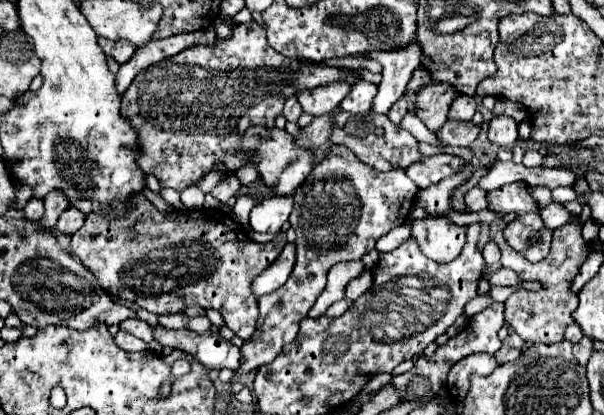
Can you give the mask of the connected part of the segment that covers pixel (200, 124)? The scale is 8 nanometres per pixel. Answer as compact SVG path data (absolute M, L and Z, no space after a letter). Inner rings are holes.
M250 20L246 24L234 24L232 34L224 40L216 38L212 46L196 44L192 48L182 50L180 54L160 60L140 72L130 88L122 96L122 118L132 124L138 134L138 166L144 174L154 174L164 188L184 190L202 178L206 172L212 170L216 160L222 160L228 170L242 168L250 154L240 150L240 138L244 138L248 126L264 126L268 130L274 128L276 116L284 108L284 100L294 96L296 92L332 84L336 80L346 80L348 84L356 84L360 76L356 72L346 72L342 68L330 68L324 64L312 64L308 60L290 60L280 56L276 50L270 48L266 42L264 28Z

